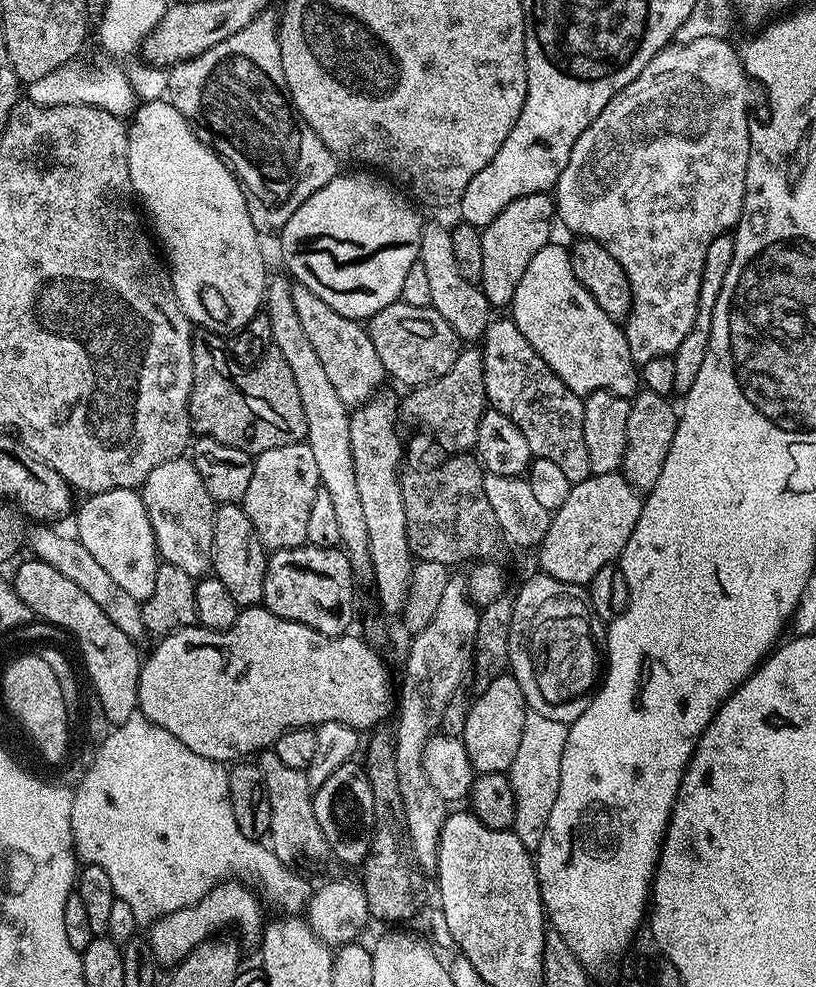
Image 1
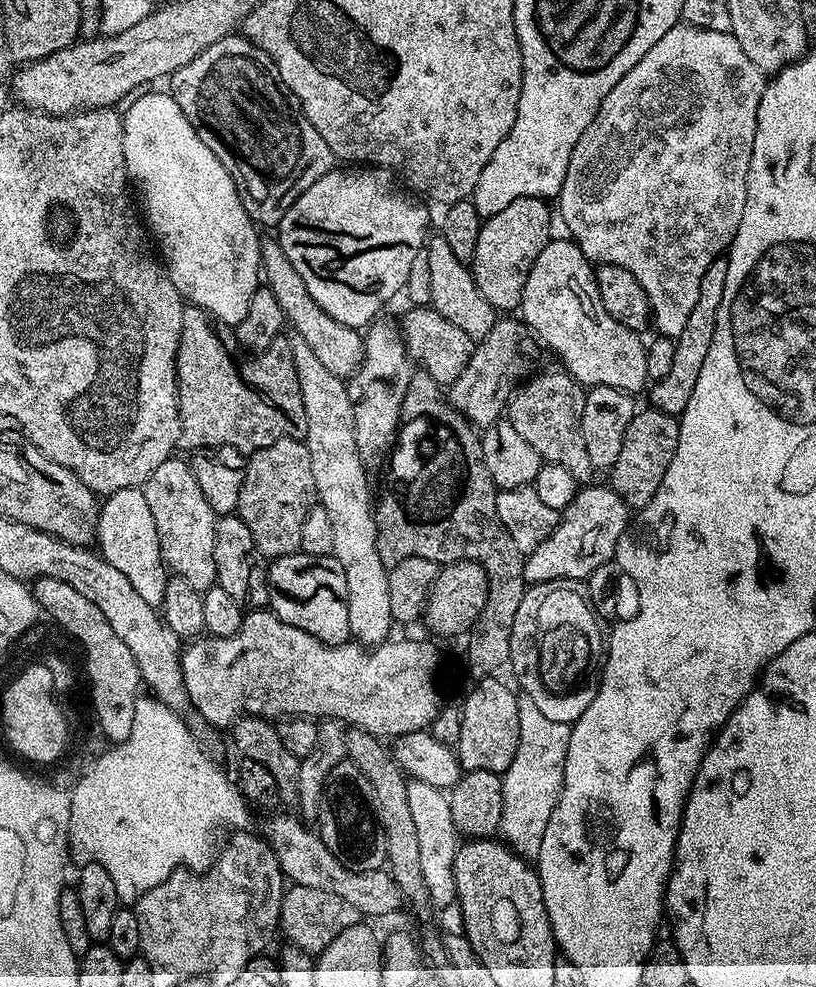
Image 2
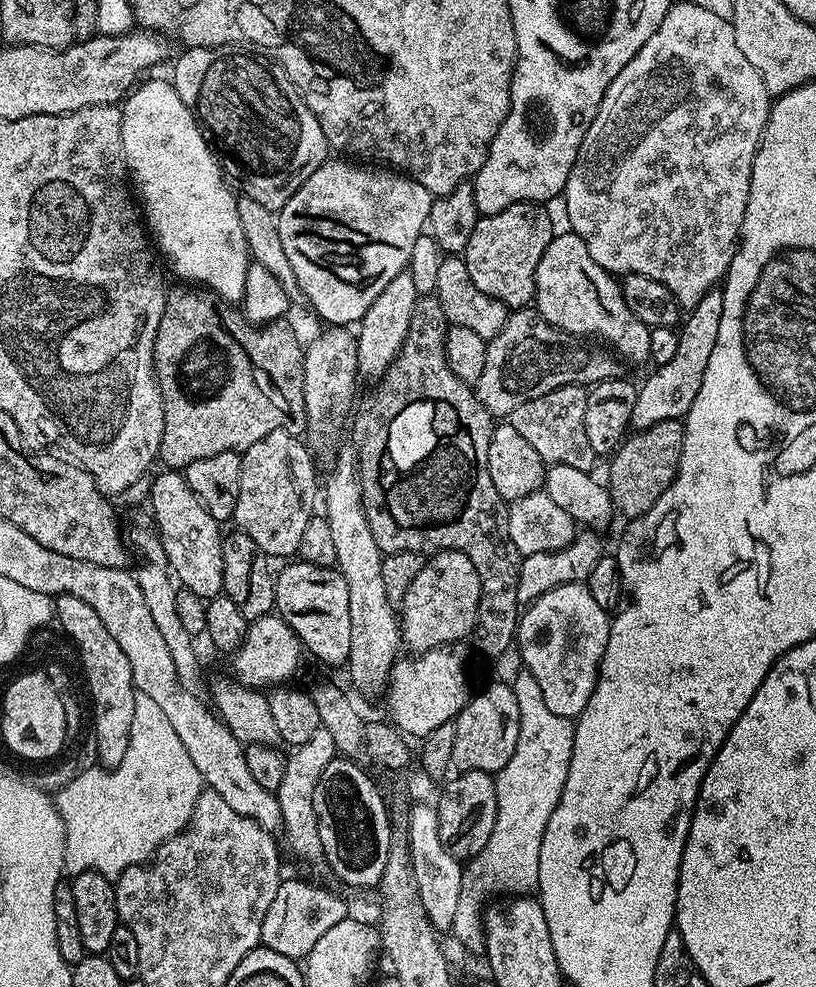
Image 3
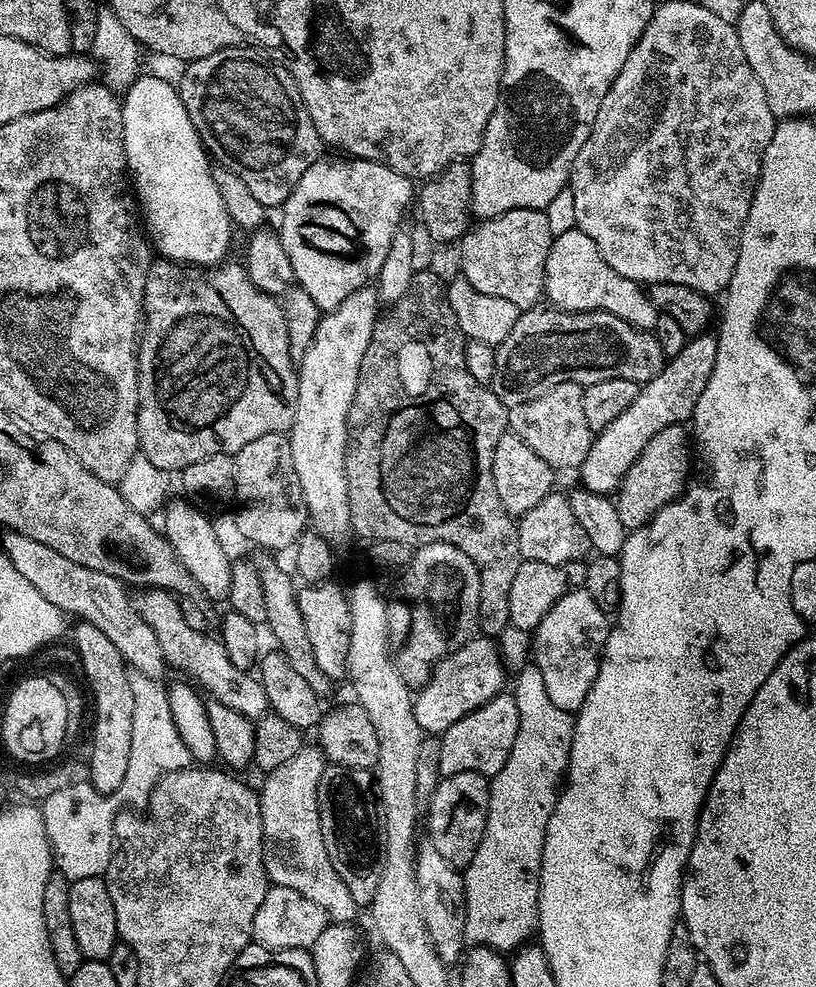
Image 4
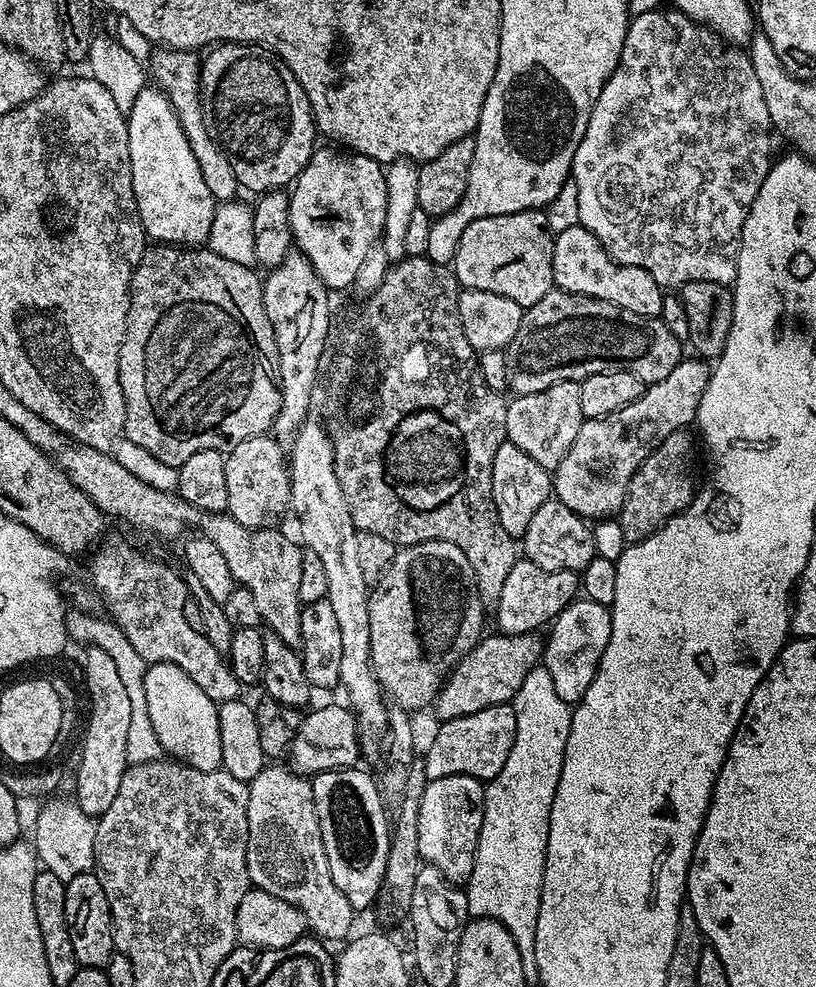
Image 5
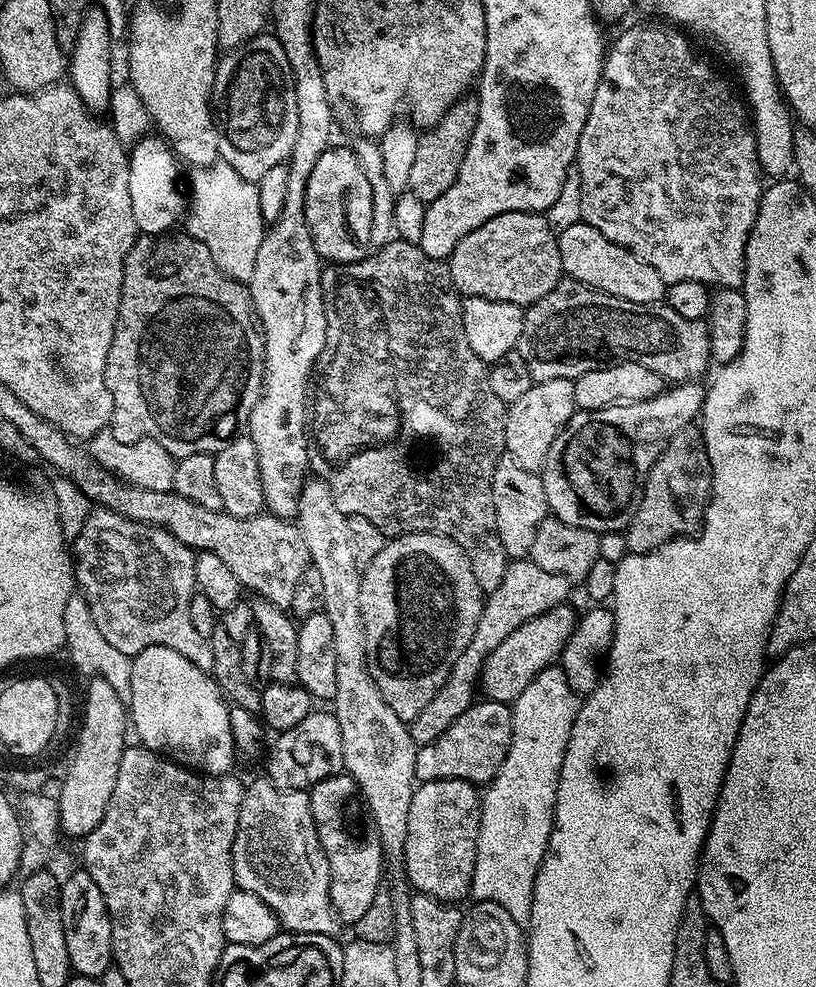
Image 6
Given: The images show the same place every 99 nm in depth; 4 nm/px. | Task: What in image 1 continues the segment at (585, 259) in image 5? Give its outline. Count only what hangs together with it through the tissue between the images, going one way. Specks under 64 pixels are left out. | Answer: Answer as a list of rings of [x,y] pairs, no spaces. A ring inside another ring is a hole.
[[[547,244],[530,258],[510,305],[510,318],[522,330],[522,338],[581,398],[591,392],[613,392],[625,398],[636,395],[642,381],[633,362],[623,327],[609,318],[594,298],[574,278],[569,249]]]

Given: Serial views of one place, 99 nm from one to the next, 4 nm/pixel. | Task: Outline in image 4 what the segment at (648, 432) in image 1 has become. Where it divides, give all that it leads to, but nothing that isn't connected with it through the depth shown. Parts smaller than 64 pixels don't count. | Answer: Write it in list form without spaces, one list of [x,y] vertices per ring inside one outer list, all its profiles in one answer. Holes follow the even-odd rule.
[[[684,424],[666,426],[646,442],[646,450],[638,454],[634,466],[626,470],[626,478],[622,478],[619,488],[614,493],[618,518],[622,518],[622,526],[629,530],[641,528],[662,506],[677,499],[683,493],[688,480],[688,467],[692,464],[692,456],[688,453],[690,432]]]

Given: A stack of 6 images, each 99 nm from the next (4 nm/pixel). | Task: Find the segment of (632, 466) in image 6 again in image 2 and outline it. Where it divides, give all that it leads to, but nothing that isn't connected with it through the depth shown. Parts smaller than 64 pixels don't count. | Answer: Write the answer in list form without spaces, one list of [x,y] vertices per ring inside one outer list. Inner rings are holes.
[[[724,258],[710,262],[710,266],[706,266],[706,274],[702,274],[702,286],[698,286],[698,302],[694,302],[694,310],[690,310],[690,318],[686,326],[682,326],[682,334],[675,337],[674,367],[670,369],[670,374],[666,374],[666,378],[651,385],[651,407],[675,417],[679,417],[686,410],[686,402],[690,402],[690,394],[694,394],[694,386],[698,383],[702,362],[706,362],[706,353],[710,351],[710,338],[714,338],[718,306],[722,306],[722,290],[726,290],[727,269],[728,262]]]

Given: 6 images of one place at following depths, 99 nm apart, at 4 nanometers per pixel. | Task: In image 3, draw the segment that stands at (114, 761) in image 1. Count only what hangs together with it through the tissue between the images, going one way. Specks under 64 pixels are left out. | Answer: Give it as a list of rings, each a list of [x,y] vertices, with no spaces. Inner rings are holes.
[[[136,693],[134,698],[136,735],[129,738],[127,760],[120,768],[117,776],[103,776],[101,772],[88,772],[72,787],[65,789],[60,797],[60,806],[68,823],[68,844],[64,848],[64,866],[69,873],[103,872],[109,878],[115,878],[130,866],[151,861],[156,851],[171,836],[181,832],[190,822],[196,799],[202,791],[202,781],[194,762],[190,762],[190,754],[186,754],[186,746],[178,742],[178,734],[167,726],[166,714],[147,694]],[[152,724],[159,724],[156,741],[152,741]]]

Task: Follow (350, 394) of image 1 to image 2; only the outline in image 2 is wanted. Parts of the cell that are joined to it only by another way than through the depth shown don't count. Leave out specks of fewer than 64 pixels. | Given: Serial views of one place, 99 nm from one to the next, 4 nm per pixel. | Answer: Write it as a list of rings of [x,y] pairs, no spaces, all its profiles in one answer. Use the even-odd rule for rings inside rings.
[[[265,239],[261,243],[260,263],[266,286],[274,294],[274,298],[278,298],[278,306],[282,306],[285,321],[291,327],[292,324],[296,327],[295,335],[301,336],[306,346],[314,350],[314,355],[320,359],[322,366],[326,366],[326,370],[330,370],[330,374],[341,378],[351,377],[364,357],[363,335],[357,329],[330,318],[330,314],[326,314],[326,310],[322,310],[322,306],[318,306],[318,302],[310,298],[310,290],[306,290],[306,282],[302,282],[298,270],[294,270],[290,258],[286,258],[279,239]]]

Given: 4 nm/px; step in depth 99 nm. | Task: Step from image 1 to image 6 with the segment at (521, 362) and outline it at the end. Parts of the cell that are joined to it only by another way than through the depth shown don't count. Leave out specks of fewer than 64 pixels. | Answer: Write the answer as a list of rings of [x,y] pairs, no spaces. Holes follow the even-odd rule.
[[[554,378],[541,384],[533,382],[530,390],[518,398],[518,402],[507,405],[504,413],[504,446],[507,455],[513,456],[526,470],[539,473],[550,454],[550,446],[554,446],[554,438],[558,438],[576,411],[571,380]]]

